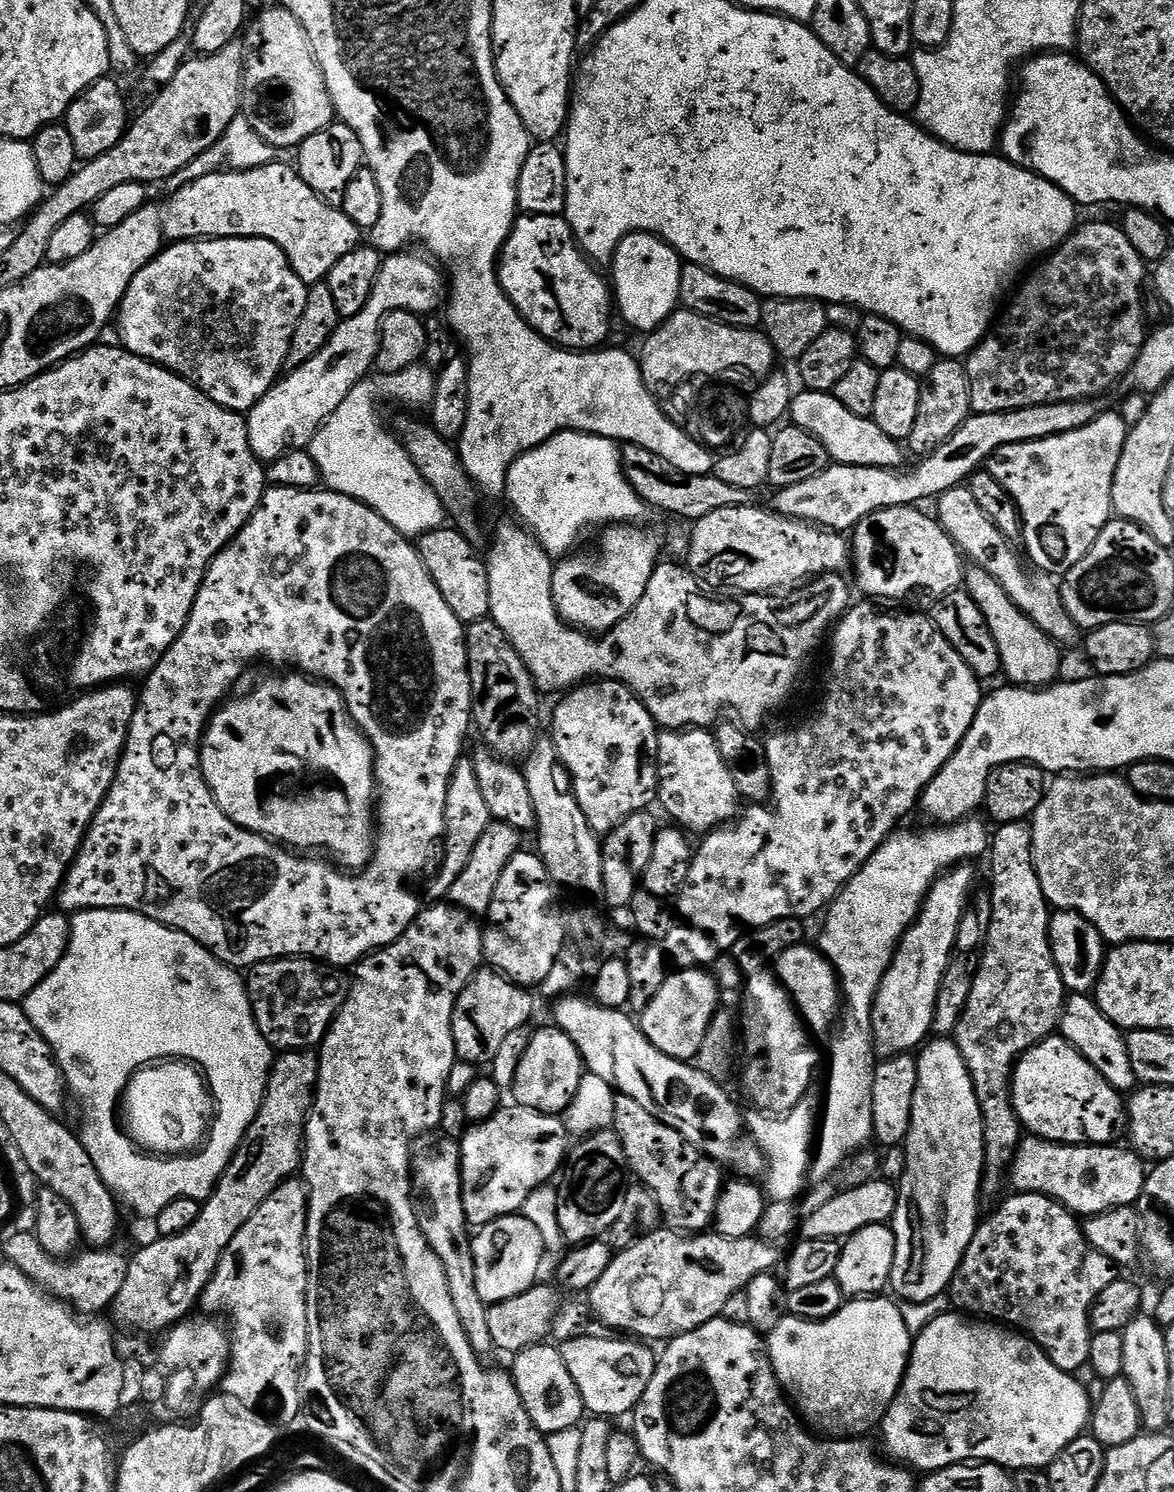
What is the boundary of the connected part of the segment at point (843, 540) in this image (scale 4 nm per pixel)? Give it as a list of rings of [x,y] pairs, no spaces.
[[[735,504],[722,510],[714,510],[710,514],[706,514],[706,518],[697,520],[691,525],[692,533],[688,536],[688,561],[686,561],[686,567],[693,576],[699,578],[703,583],[705,580],[708,584],[721,584],[724,588],[737,588],[740,594],[768,594],[773,590],[780,590],[776,588],[793,587],[792,589],[795,589],[815,577],[823,576],[826,572],[843,573],[845,571],[843,568],[852,564],[852,546],[847,535],[833,532],[830,528],[822,528],[818,524],[811,524],[809,520],[799,520],[798,518],[784,516],[782,513],[769,510],[767,507],[765,507],[766,509],[756,507],[752,504]]]

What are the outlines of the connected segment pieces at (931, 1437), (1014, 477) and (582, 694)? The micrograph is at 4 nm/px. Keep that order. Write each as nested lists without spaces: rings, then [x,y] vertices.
[[[950,1310],[946,1315],[934,1318],[934,1322],[930,1322],[930,1326],[926,1326],[926,1330],[922,1330],[915,1337],[912,1354],[908,1358],[908,1369],[905,1370],[904,1380],[900,1383],[900,1392],[889,1406],[888,1413],[884,1415],[882,1421],[885,1448],[883,1451],[893,1461],[920,1474],[940,1472],[943,1468],[969,1462],[999,1464],[1000,1467],[1009,1470],[1042,1470],[1052,1464],[1077,1437],[1087,1431],[1092,1415],[1092,1399],[1090,1400],[1088,1393],[1090,1393],[1089,1389],[1080,1383],[1075,1375],[1059,1370],[1035,1340],[999,1322],[989,1322],[984,1318],[969,1318],[967,1315]]]
[[[1101,411],[1094,422],[1082,426],[1082,430],[1070,430],[1070,434],[1058,434],[1041,440],[1018,442],[1002,446],[986,462],[986,470],[1006,486],[1008,493],[1020,508],[1022,544],[1028,547],[1027,559],[1037,564],[1044,574],[1068,572],[1094,546],[1098,534],[1113,519],[1112,491],[1114,474],[1118,470],[1118,458],[1122,458],[1122,446],[1128,437],[1128,423],[1120,417],[1119,411]]]
[[[600,678],[595,682],[584,682],[579,686],[573,687],[564,698],[565,700],[557,706],[556,713],[552,716],[552,733],[550,733],[550,739],[556,745],[556,749],[560,755],[560,763],[564,764],[566,770],[572,775],[572,789],[578,798],[578,806],[582,806],[582,814],[586,814],[586,822],[590,822],[590,826],[597,834],[607,834],[612,832],[614,826],[620,824],[630,814],[651,809],[653,807],[651,804],[654,804],[654,801],[657,799],[656,751],[658,750],[658,725],[656,719],[650,715],[646,710],[646,706],[636,694],[618,680]]]

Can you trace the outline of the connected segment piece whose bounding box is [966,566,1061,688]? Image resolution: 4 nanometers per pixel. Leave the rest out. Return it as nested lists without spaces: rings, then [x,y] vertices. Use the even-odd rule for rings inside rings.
[[[972,566],[966,572],[966,591],[978,602],[982,614],[986,614],[986,626],[998,642],[1000,667],[1003,675],[1009,676],[1016,686],[1043,688],[1055,681],[1060,672],[1060,648],[1057,641],[1051,640],[1026,613],[1013,602],[997,580],[980,567]]]

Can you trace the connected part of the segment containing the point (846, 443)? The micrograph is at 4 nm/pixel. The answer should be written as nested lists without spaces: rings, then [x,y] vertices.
[[[797,391],[792,397],[790,420],[802,430],[814,434],[818,442],[826,446],[829,457],[835,463],[894,469],[899,469],[905,463],[905,449],[898,441],[882,434],[882,430],[878,430],[869,417],[850,414],[850,410],[846,410],[846,406],[842,406],[842,402],[838,402],[838,398],[831,392]]]

